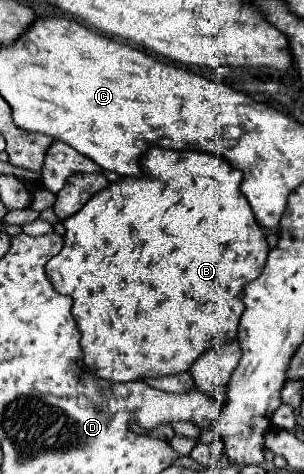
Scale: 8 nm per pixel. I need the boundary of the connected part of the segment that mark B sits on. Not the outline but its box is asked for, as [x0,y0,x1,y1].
[46,146,268,382]

